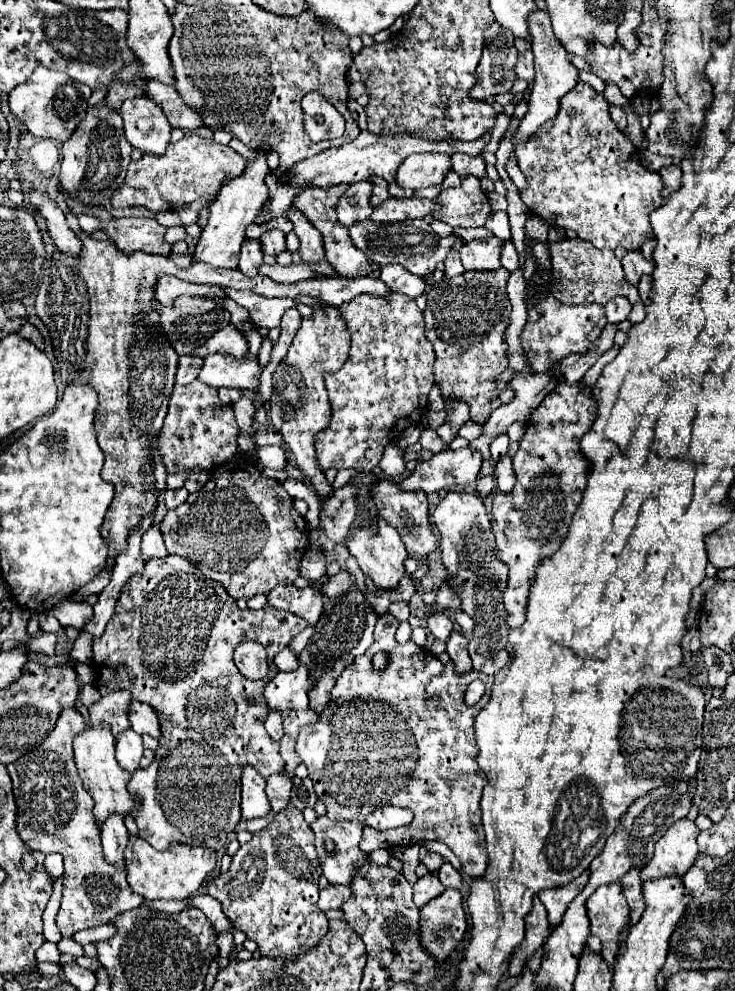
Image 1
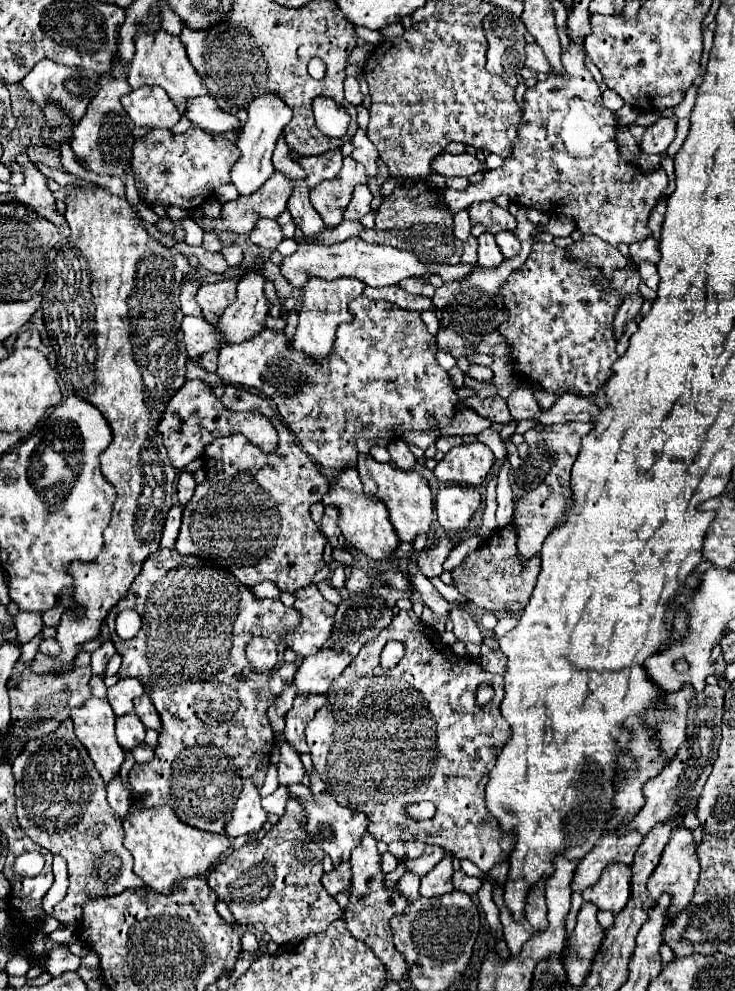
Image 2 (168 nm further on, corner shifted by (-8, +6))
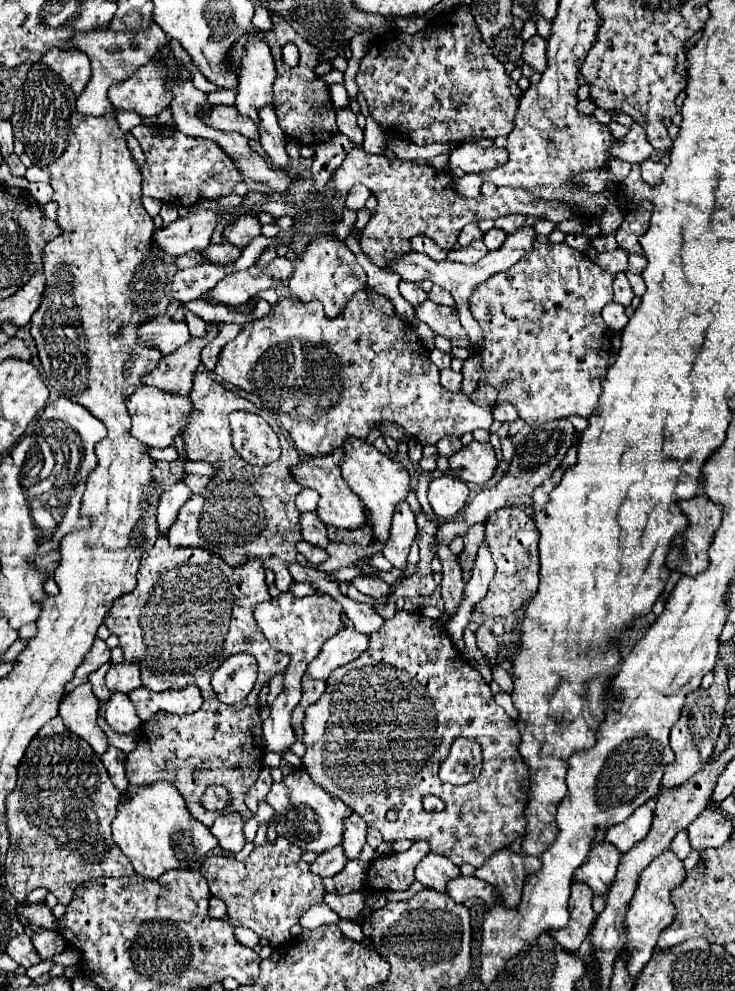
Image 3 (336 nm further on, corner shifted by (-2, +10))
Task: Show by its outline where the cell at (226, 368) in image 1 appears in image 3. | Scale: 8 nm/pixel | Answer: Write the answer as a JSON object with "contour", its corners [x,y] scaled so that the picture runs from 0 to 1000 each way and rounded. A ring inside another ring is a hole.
{"contour":[[[486,294],[469,314],[456,320],[456,322],[445,322],[442,316],[439,316],[439,310],[434,304],[423,304],[423,306],[407,306],[401,302],[382,302],[366,318],[361,318],[358,322],[350,322],[350,324],[341,324],[331,330],[331,334],[317,342],[312,344],[301,356],[298,356],[298,364],[293,368],[293,376],[309,384],[309,386],[317,386],[344,399],[352,399],[352,401],[361,401],[361,403],[369,403],[371,405],[371,417],[377,419],[380,427],[390,433],[393,441],[399,443],[401,451],[423,461],[437,461],[437,459],[448,459],[453,453],[464,453],[469,443],[472,441],[488,441],[488,443],[499,443],[502,439],[502,431],[510,431],[513,427],[518,425],[532,425],[532,427],[543,427],[559,441],[565,441],[570,447],[576,449],[592,449],[600,441],[608,441],[608,439],[619,439],[619,441],[627,441],[630,437],[641,437],[646,433],[665,433],[668,427],[671,427],[671,419],[668,419],[668,413],[660,413],[660,411],[649,411],[641,403],[633,401],[633,397],[614,397],[608,395],[600,384],[597,384],[597,372],[589,368],[586,360],[584,360],[584,354],[573,348],[573,344],[567,342],[565,334],[562,334],[562,328],[548,324],[540,316],[537,316],[537,310],[535,306],[516,298],[513,294]]]}

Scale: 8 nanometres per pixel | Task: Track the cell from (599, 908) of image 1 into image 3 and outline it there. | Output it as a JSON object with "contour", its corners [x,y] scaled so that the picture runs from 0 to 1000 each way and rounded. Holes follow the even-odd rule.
{"contour":[[[815,851],[807,855],[804,865],[796,873],[782,879],[782,885],[807,897],[810,903],[823,903],[839,883],[845,861],[829,851]]]}

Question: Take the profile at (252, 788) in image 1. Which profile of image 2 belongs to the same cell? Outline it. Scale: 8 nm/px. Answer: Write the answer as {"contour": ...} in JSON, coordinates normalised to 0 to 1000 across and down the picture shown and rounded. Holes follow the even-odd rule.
{"contour":[[[336,786],[331,790],[331,798],[325,800],[325,804],[320,808],[317,822],[306,835],[306,841],[317,847],[325,843],[350,841],[361,828],[363,828],[363,820],[355,814],[352,796],[344,792],[341,786]]]}

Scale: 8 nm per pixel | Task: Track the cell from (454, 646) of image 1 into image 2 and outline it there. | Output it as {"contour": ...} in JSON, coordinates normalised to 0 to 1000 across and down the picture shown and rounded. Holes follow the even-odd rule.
{"contour":[[[616,613],[614,615],[614,621],[611,621],[614,629],[616,629],[616,639],[619,643],[633,649],[635,653],[635,659],[646,665],[652,661],[652,655],[657,651],[657,639],[654,635],[649,633],[646,625],[641,623],[641,619],[635,615],[627,615],[627,613]]]}

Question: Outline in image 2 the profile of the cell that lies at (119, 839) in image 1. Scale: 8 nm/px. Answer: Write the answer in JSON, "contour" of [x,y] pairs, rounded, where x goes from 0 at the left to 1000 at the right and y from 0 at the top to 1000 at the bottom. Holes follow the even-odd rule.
{"contour":[[[156,782],[151,790],[146,790],[146,808],[162,824],[170,824],[176,816],[176,796],[167,792],[162,782]]]}

